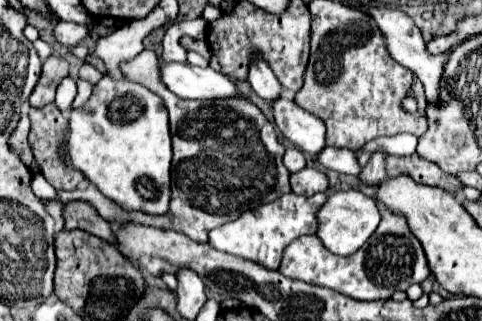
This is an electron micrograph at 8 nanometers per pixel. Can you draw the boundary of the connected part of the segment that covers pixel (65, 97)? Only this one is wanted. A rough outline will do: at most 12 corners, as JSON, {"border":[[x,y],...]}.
{"border":[[69,76],[57,86],[55,106],[65,114],[77,96]]}

